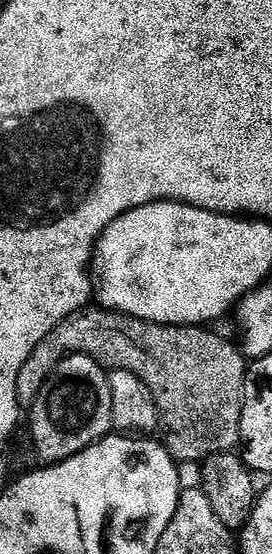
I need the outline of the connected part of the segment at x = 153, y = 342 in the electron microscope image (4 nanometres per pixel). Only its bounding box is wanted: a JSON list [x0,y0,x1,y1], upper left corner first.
[17,306,249,462]

